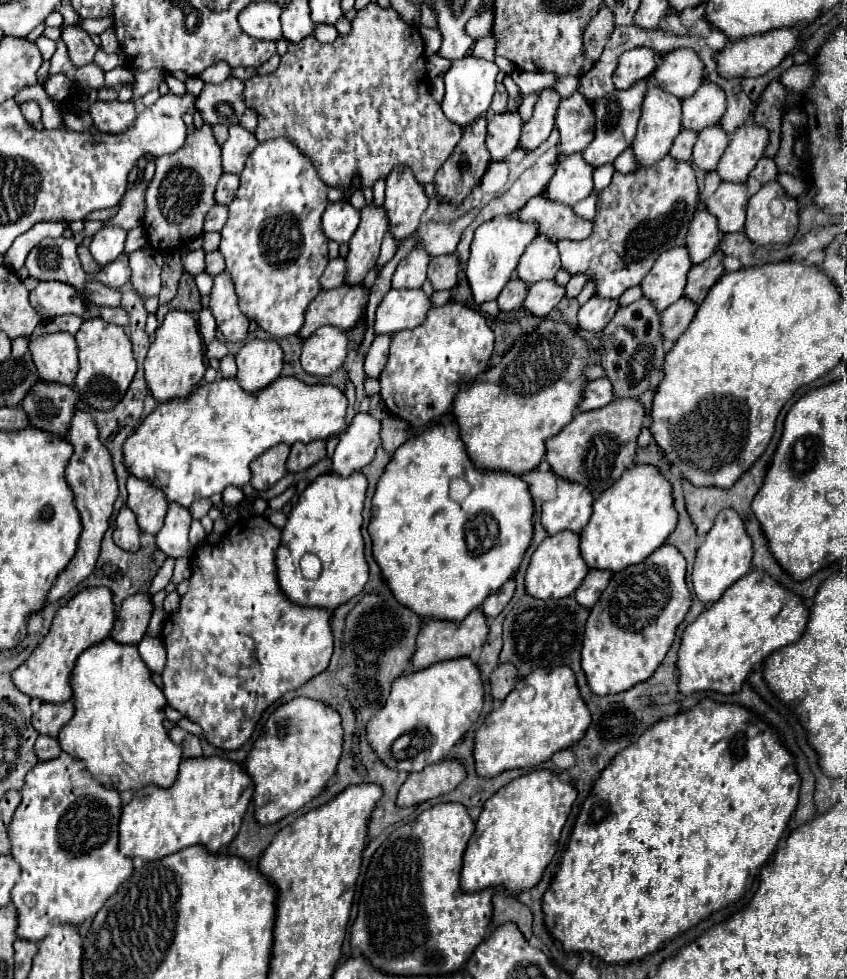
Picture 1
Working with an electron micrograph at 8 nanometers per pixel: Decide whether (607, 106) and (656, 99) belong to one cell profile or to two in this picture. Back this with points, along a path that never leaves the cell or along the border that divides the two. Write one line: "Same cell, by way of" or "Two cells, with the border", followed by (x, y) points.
Two cells, with the border (632, 147), (633, 140), (635, 139), (638, 130), (638, 123), (642, 114), (643, 100), (645, 99), (647, 88), (649, 87), (649, 85)

